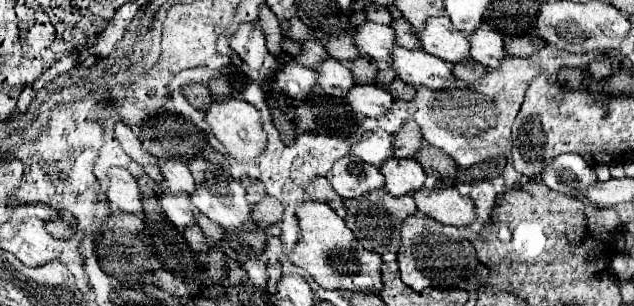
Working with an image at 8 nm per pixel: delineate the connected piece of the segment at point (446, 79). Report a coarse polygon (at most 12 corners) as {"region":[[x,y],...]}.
{"region":[[395,48],[391,68],[411,86],[445,90],[453,66],[425,50]]}

